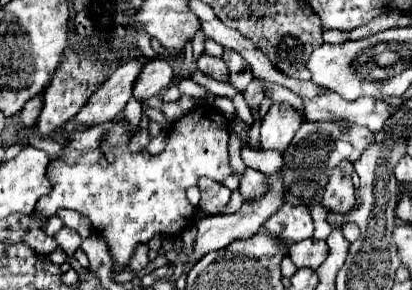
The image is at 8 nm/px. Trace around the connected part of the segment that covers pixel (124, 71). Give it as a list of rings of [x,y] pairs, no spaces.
[[[130,59],[128,63],[120,65],[108,77],[108,81],[90,97],[88,103],[74,119],[70,119],[70,123],[66,123],[64,131],[66,133],[76,131],[76,123],[86,123],[86,127],[92,127],[92,125],[102,125],[102,123],[112,121],[124,109],[128,99],[132,97],[132,85],[144,63],[146,61],[142,61],[142,59]]]

